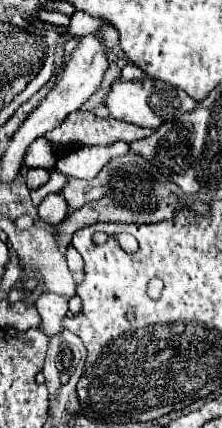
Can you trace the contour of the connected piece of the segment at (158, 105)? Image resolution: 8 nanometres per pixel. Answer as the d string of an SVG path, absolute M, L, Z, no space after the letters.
M139 79L139 81L115 81L111 91L105 97L105 107L113 119L133 123L139 127L157 129L161 125L161 115L183 115L197 107L197 101L191 99L185 91L179 91L161 79Z

